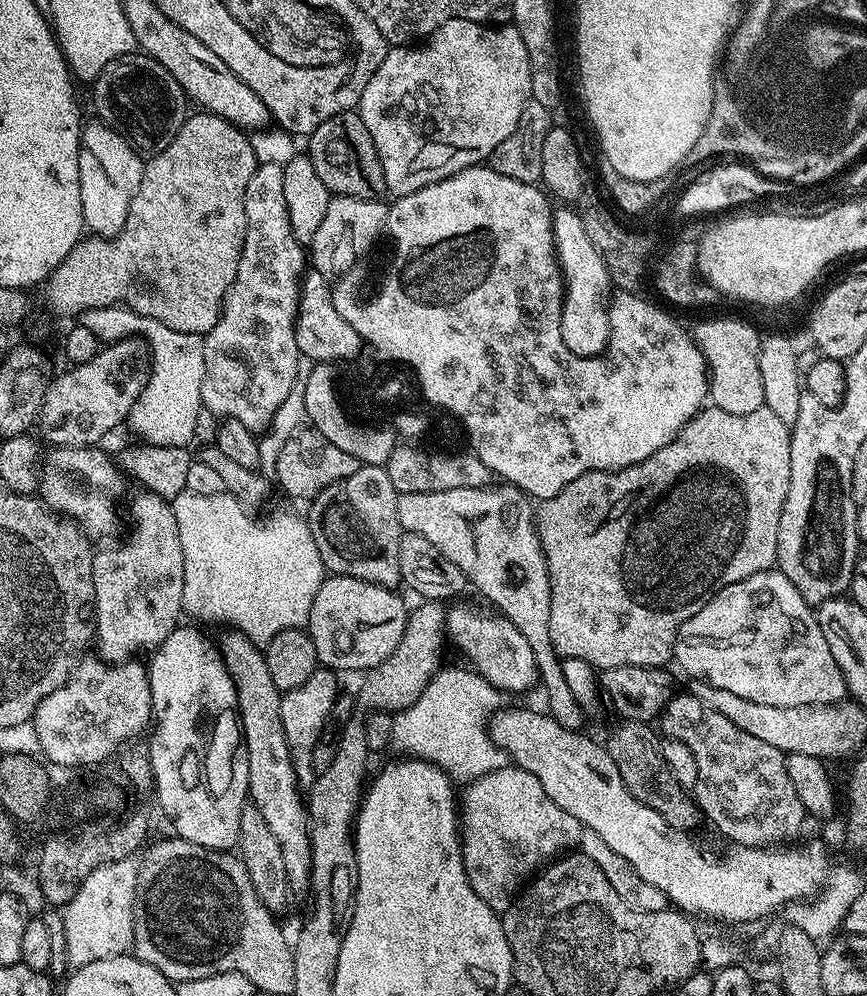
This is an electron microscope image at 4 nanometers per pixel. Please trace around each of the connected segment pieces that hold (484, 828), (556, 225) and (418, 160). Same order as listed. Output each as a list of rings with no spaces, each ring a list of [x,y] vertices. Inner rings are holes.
[[[515,766],[499,768],[467,785],[459,797],[458,811],[466,878],[470,878],[474,894],[478,894],[478,898],[482,898],[482,902],[497,914],[503,914],[516,901],[522,888],[520,880],[527,881],[553,858],[575,849],[580,842],[582,825],[578,818],[574,818],[574,814],[566,814],[566,810],[562,810],[546,790],[542,790],[542,782],[538,782],[534,774]]]
[[[560,206],[552,214],[552,241],[556,247],[556,260],[564,278],[564,305],[560,315],[562,342],[575,356],[599,356],[608,344],[610,322],[608,305],[610,281],[608,267],[602,254],[590,242],[590,234],[582,226],[582,218],[568,206]]]
[[[454,18],[438,26],[427,37],[425,48],[420,46],[392,46],[389,47],[386,58],[378,70],[366,82],[366,90],[362,90],[362,98],[358,111],[362,122],[366,122],[366,130],[370,130],[370,138],[374,138],[374,150],[378,150],[378,158],[382,162],[382,174],[386,178],[386,186],[393,197],[414,194],[414,190],[422,190],[422,186],[430,186],[434,182],[442,182],[442,178],[450,178],[464,168],[475,168],[481,162],[487,161],[488,156],[498,146],[498,142],[506,142],[518,126],[518,118],[522,118],[524,105],[532,95],[532,64],[528,61],[526,42],[522,42],[522,34],[515,26],[493,26],[488,22]]]

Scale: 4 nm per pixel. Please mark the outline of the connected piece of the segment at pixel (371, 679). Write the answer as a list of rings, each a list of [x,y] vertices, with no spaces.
[[[420,602],[417,608],[413,607],[409,611],[402,642],[394,646],[394,654],[363,673],[360,700],[358,696],[359,707],[361,704],[372,712],[395,714],[403,708],[409,708],[420,697],[428,679],[442,667],[440,655],[444,652],[444,644],[446,645],[445,615],[445,605],[440,602]]]

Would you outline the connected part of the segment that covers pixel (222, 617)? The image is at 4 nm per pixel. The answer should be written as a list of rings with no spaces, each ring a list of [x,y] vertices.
[[[184,490],[181,493],[181,496],[171,497],[170,503],[182,542],[183,611],[193,612],[204,620],[217,620],[224,624],[220,626],[246,634],[246,638],[261,646],[269,644],[274,634],[304,628],[310,618],[310,606],[314,606],[314,594],[318,594],[326,578],[326,569],[308,529],[307,519],[300,517],[299,520],[292,512],[272,512],[255,520],[248,513],[251,511],[227,492],[194,494]]]

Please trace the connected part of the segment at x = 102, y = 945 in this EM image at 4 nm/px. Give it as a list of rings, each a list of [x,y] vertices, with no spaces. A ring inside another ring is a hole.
[[[117,860],[114,866],[104,864],[80,883],[71,902],[62,910],[63,934],[69,967],[89,965],[102,958],[120,956],[131,949],[133,940],[132,902],[134,868],[128,860]]]

